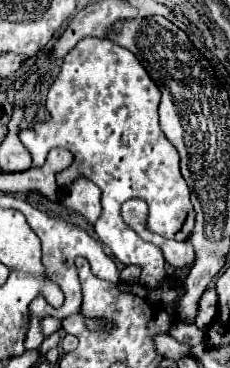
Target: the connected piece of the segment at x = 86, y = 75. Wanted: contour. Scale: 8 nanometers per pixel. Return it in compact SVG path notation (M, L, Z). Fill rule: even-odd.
M88 36L82 38L64 56L60 74L48 90L46 108L52 116L50 122L33 124L31 128L21 130L19 134L21 142L32 156L34 167L41 167L46 162L46 156L52 148L66 148L74 154L74 162L56 174L60 190L65 191L70 182L78 176L90 178L102 190L102 216L96 222L96 234L102 242L106 242L106 246L122 264L134 264L142 268L142 284L148 288L158 288L165 280L166 263L162 251L154 244L140 240L140 236L124 224L120 216L120 206L131 198L146 200L150 206L148 230L164 238L176 238L176 234L184 228L187 221L191 221L193 226L195 220L186 180L182 180L182 174L178 172L178 152L174 152L174 146L166 140L158 124L158 104L160 90L136 56L132 56L126 48L114 44L112 40Z

